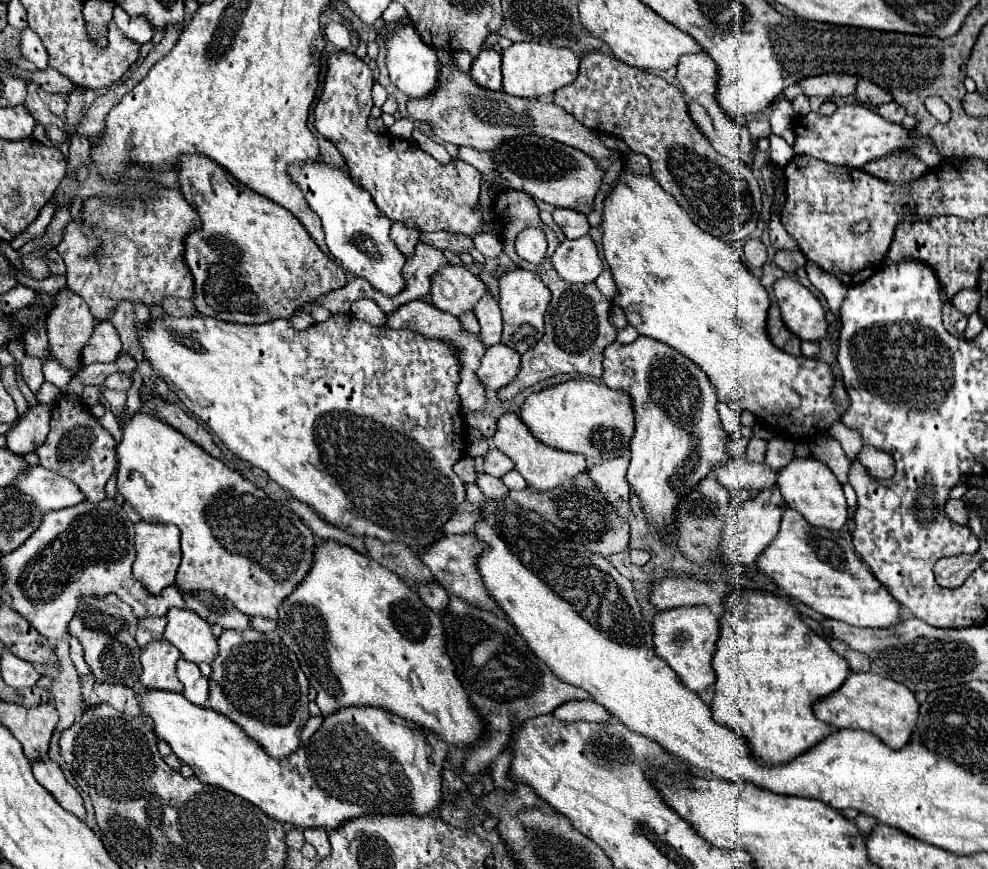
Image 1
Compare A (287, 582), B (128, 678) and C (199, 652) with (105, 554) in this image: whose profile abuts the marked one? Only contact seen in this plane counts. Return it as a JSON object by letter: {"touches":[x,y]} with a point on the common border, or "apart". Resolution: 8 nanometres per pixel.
{"A":{"touches":[177,588]},"B":{"touches":[102,596]},"C":{"touches":[174,607]}}

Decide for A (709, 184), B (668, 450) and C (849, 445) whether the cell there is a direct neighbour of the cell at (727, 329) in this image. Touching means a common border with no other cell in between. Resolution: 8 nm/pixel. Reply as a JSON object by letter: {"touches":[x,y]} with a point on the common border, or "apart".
{"A":{"touches":[687,213]},"B":{"touches":[688,359]},"C":{"touches":[832,423]}}

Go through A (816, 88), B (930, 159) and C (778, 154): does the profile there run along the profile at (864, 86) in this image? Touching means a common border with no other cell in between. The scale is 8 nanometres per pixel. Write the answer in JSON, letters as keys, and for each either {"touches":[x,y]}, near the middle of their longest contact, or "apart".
{"A":{"touches":[855,88]},"B":{"touches":[865,106]},"C":"apart"}

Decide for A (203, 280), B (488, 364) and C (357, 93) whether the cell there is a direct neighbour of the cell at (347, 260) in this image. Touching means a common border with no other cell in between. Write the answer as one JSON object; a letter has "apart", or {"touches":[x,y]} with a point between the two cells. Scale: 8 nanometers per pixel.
{"A":{"touches":[339,264]},"B":"apart","C":{"touches":[369,194]}}

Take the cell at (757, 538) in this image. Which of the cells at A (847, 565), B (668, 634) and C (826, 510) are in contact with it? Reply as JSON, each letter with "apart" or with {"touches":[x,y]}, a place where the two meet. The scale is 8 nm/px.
{"A":{"touches":[772,538]},"B":"apart","C":{"touches":[781,493]}}

